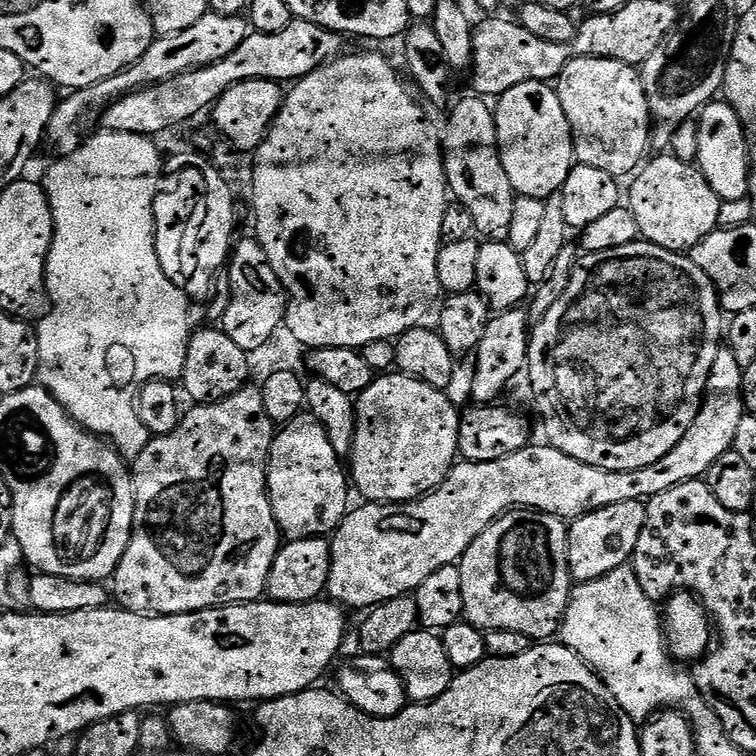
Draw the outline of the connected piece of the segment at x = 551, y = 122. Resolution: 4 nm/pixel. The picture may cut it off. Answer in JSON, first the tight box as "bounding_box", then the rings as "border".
{"bounding_box":[494,80,576,201],"border":[[[542,80],[522,82],[501,94],[494,111],[502,166],[516,195],[543,201],[557,195],[574,166],[576,149],[572,147],[570,122],[566,122],[566,110],[558,102],[555,87]]]}

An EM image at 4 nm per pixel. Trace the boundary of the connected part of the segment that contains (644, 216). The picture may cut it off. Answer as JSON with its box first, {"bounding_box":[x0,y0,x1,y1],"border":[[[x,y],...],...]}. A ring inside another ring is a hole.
{"bounding_box":[626,154,722,253],"border":[[[660,154],[657,160],[649,159],[635,173],[632,189],[627,189],[626,204],[638,222],[643,239],[654,246],[662,246],[671,252],[691,253],[698,242],[721,227],[722,201],[700,172],[695,163],[680,161],[671,154]],[[652,160],[652,161],[651,161]]]}

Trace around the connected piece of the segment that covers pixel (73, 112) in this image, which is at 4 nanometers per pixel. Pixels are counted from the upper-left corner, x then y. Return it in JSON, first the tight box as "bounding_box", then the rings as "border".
{"bounding_box":[46,12,250,157],"border":[[[208,12],[194,26],[182,30],[178,34],[161,36],[153,39],[152,45],[126,70],[106,78],[89,88],[77,88],[69,91],[68,96],[57,103],[54,114],[50,118],[48,135],[46,137],[47,147],[52,147],[56,151],[57,157],[69,156],[78,150],[89,135],[92,123],[97,123],[98,117],[104,109],[114,101],[122,99],[126,94],[136,92],[140,88],[145,88],[151,84],[160,84],[164,80],[174,78],[178,74],[186,74],[190,70],[198,70],[202,66],[210,66],[226,54],[238,50],[242,42],[250,35],[250,25],[243,15],[231,16],[230,14],[218,14],[217,12]]]}

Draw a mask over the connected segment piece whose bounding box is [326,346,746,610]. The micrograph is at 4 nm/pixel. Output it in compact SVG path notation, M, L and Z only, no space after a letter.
M721 346L714 358L714 366L710 366L708 386L704 390L700 413L694 418L690 430L686 430L682 442L678 442L678 446L674 446L670 454L658 458L658 462L642 470L602 470L598 466L578 462L578 458L570 458L570 454L562 454L562 450L541 442L540 445L537 443L523 448L518 450L518 454L510 454L494 462L457 462L440 485L418 500L409 500L406 504L364 502L361 503L361 508L353 507L330 540L332 565L327 595L348 610L375 608L377 604L390 598L415 593L416 588L422 586L422 582L426 582L430 574L434 574L434 570L442 570L442 566L447 564L456 564L464 551L472 545L474 538L478 538L478 534L482 534L505 512L531 508L571 522L594 510L618 506L618 502L647 502L654 498L654 494L662 494L662 490L670 490L682 482L707 477L710 466L714 466L714 462L718 462L722 454L732 451L734 434L738 434L738 426L746 414L744 370L742 366L738 366L738 358L734 358L732 351L727 346Z

